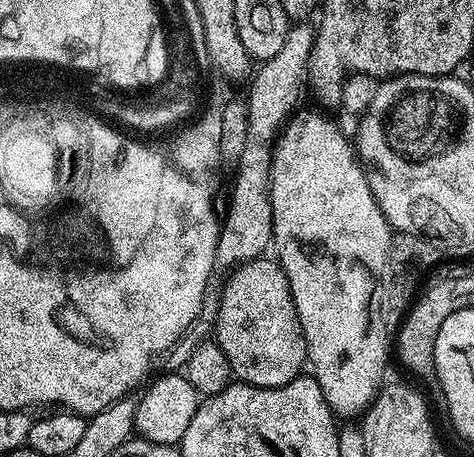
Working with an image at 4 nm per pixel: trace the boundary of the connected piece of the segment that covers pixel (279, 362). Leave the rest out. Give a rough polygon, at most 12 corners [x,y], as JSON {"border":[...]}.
{"border":[[280,262],[224,279],[215,341],[234,379],[302,377],[305,337]]}

